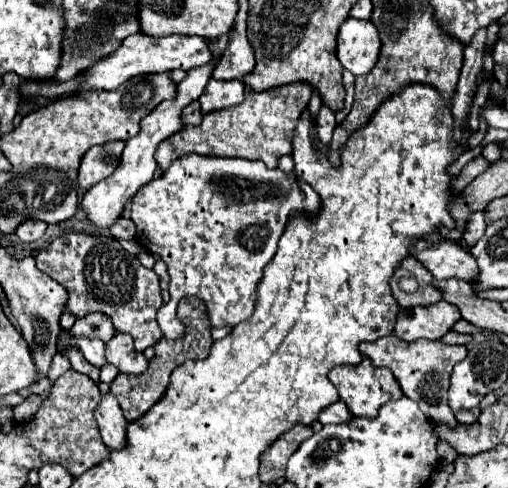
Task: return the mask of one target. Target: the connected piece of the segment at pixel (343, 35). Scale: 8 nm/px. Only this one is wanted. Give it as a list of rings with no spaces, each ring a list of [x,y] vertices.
[[[348,18],[340,26],[336,42],[336,56],[340,64],[354,76],[368,74],[378,60],[380,38],[376,26],[370,20]]]

